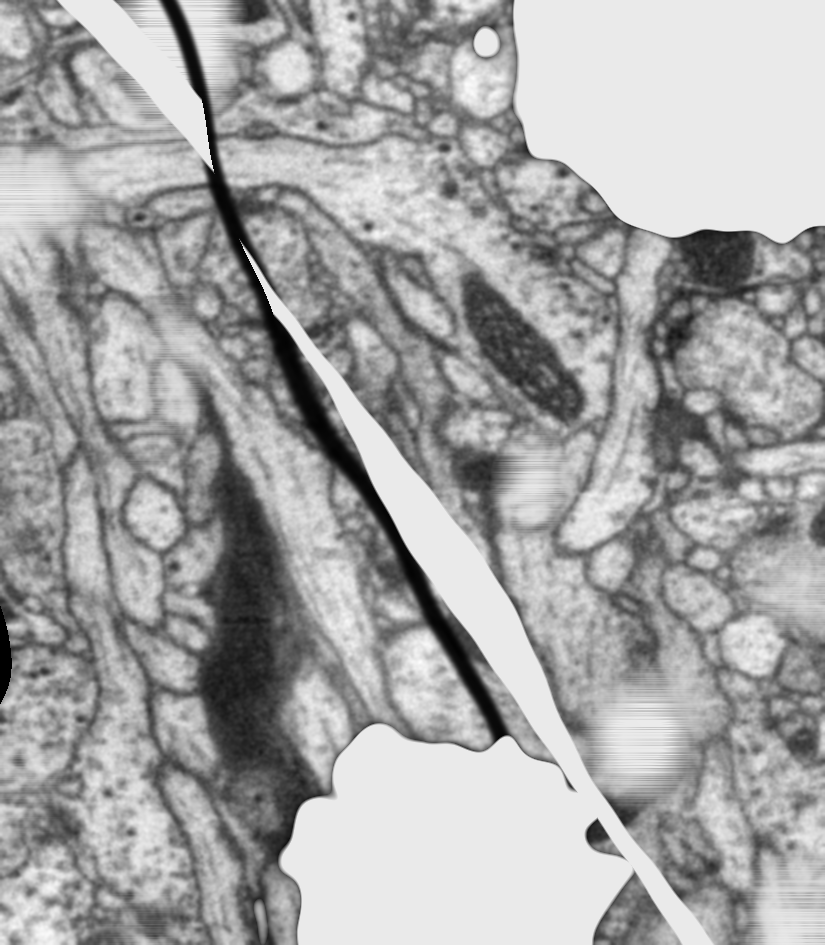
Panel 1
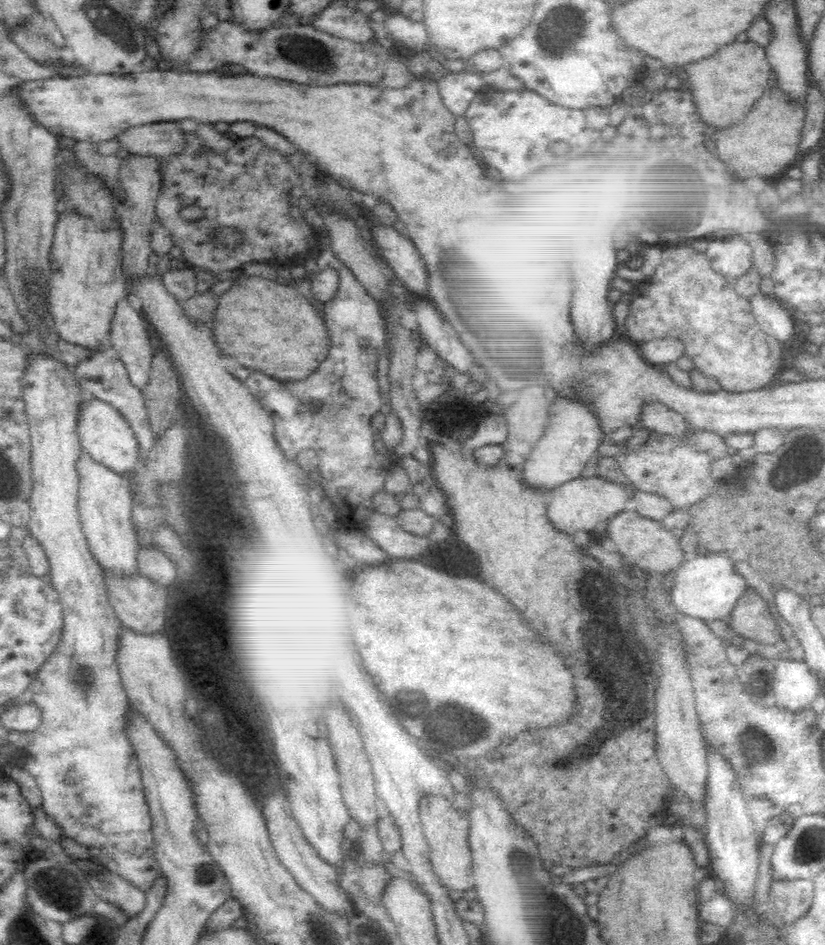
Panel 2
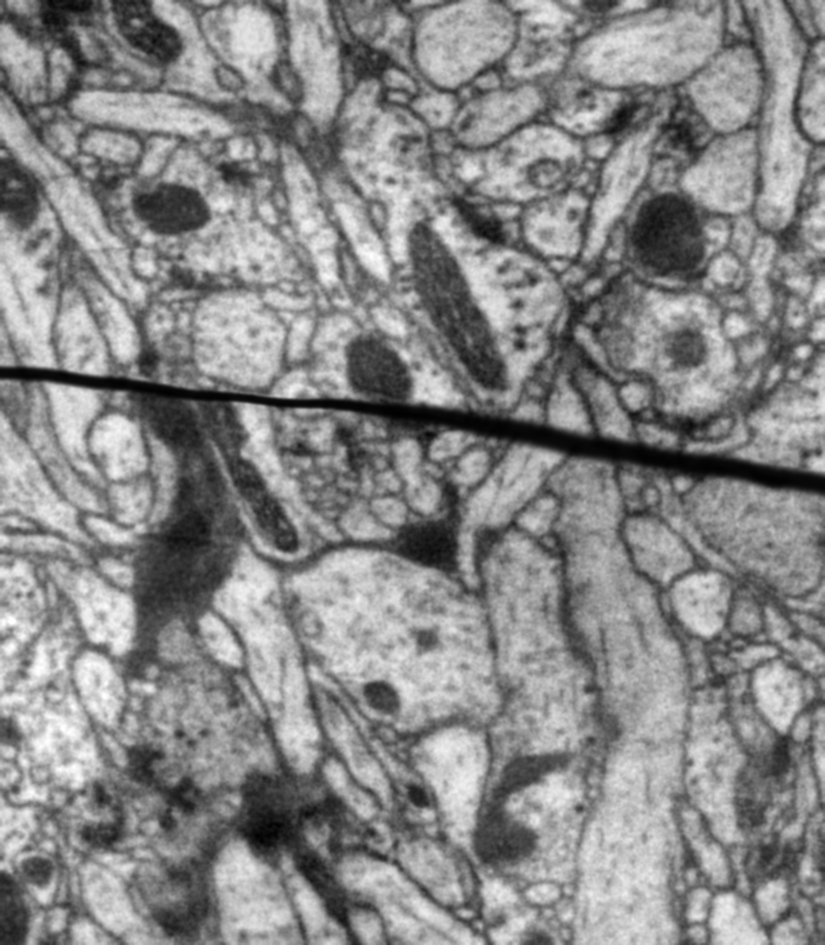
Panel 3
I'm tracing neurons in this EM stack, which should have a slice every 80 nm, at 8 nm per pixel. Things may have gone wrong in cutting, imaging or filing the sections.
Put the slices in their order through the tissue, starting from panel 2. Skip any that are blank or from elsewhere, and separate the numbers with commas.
2, 1, 3

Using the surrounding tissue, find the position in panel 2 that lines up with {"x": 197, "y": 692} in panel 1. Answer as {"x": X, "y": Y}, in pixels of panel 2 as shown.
{"x": 156, "y": 619}

